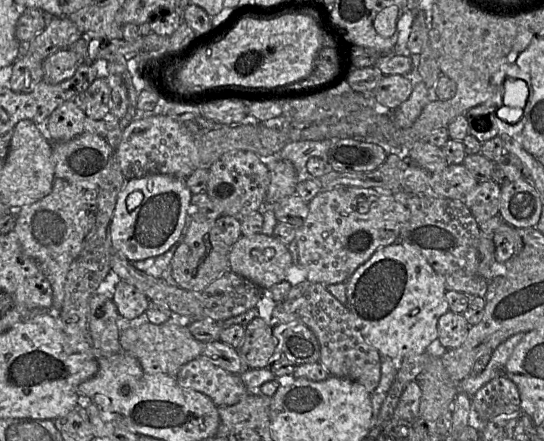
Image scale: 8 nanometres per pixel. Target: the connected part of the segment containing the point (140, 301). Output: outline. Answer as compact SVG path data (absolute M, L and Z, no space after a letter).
M120 280L115 286L113 302L120 317L132 320L144 315L149 299L135 286Z

